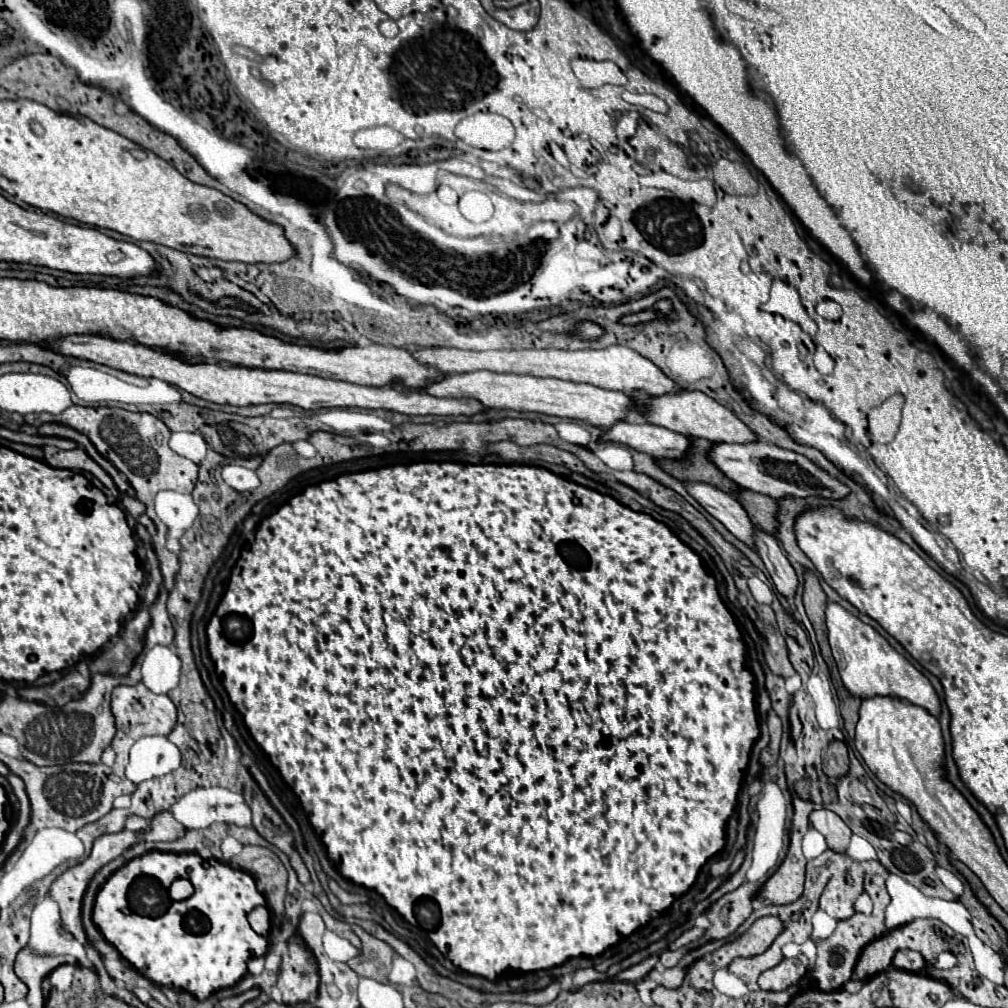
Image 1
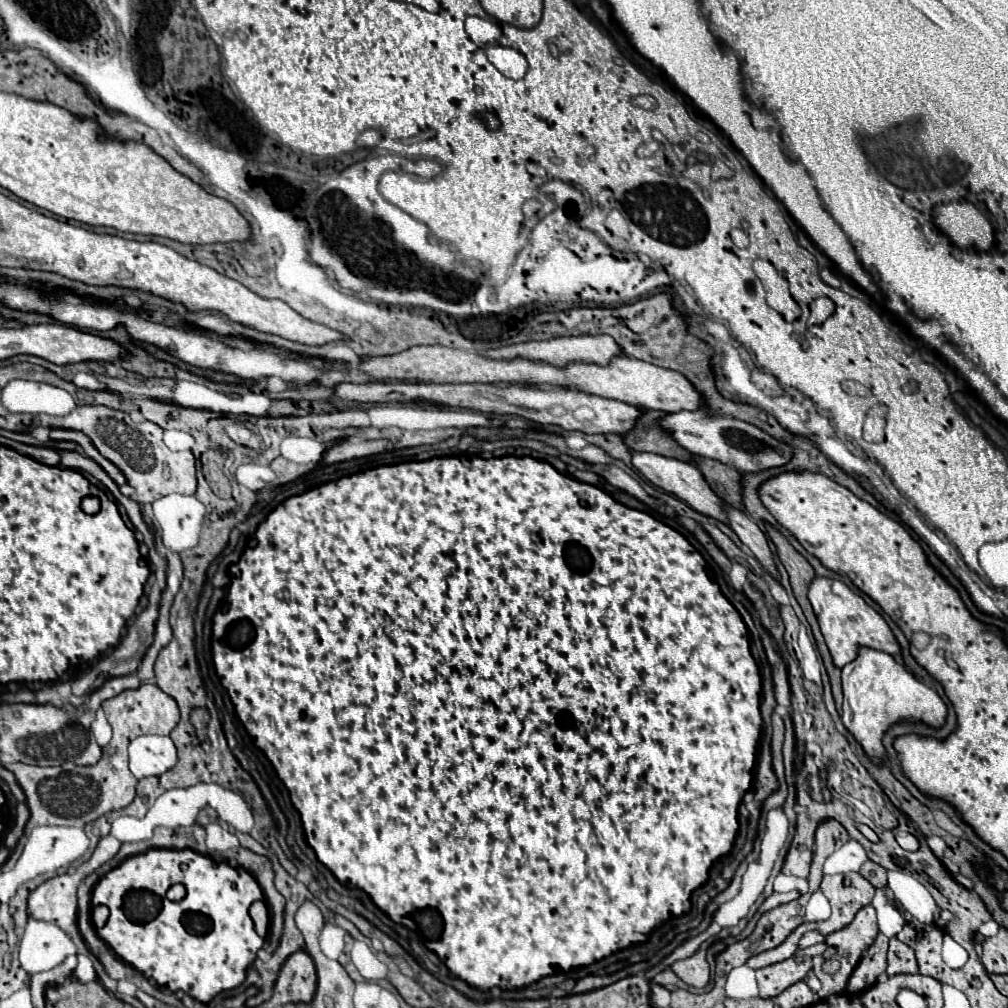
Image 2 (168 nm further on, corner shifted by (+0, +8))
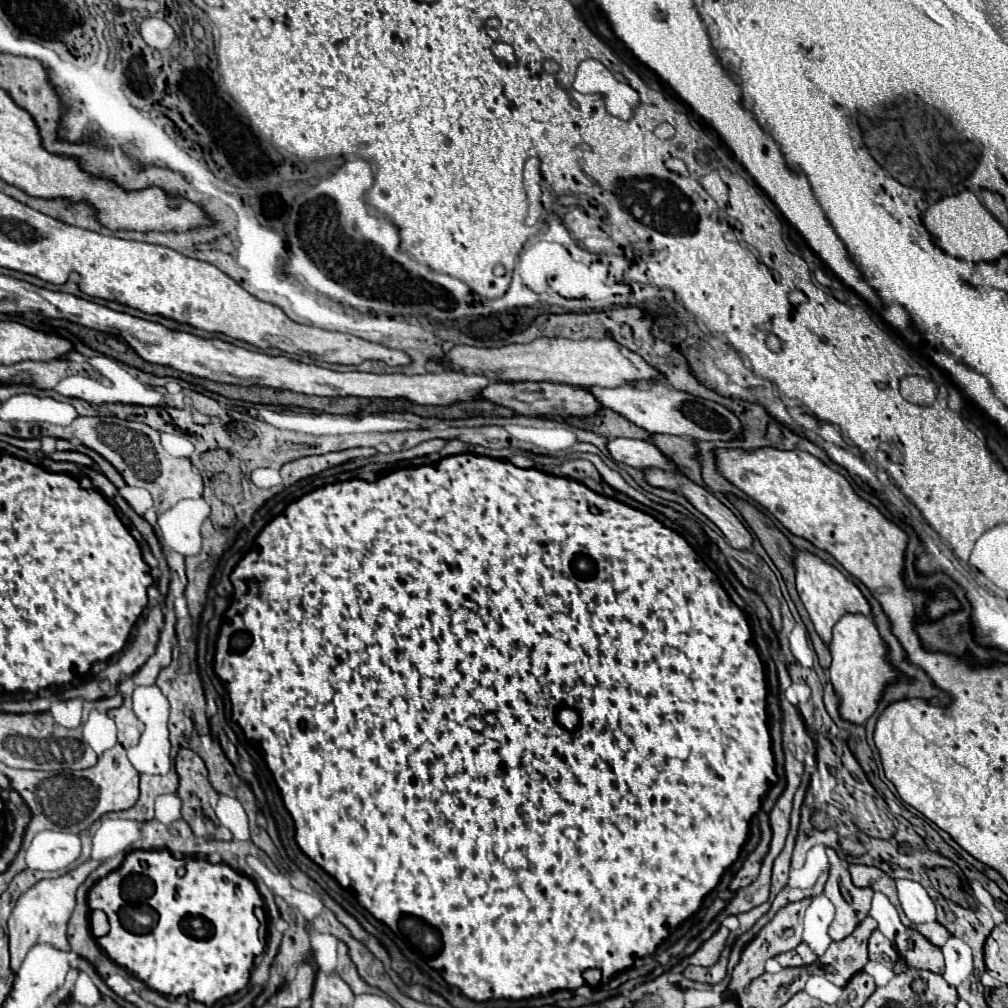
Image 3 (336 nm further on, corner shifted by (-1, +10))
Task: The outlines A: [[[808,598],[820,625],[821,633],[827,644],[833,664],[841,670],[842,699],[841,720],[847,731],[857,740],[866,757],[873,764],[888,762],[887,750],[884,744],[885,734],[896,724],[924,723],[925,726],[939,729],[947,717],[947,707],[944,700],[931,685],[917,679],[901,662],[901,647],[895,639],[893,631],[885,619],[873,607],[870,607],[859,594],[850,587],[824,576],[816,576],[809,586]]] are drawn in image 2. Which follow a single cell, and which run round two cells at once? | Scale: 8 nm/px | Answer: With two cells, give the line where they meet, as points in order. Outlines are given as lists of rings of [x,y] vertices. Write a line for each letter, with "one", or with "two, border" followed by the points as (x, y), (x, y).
A: two, border (899, 659), (886, 651), (864, 646), (857, 650), (856, 657), (851, 659), (841, 670)

